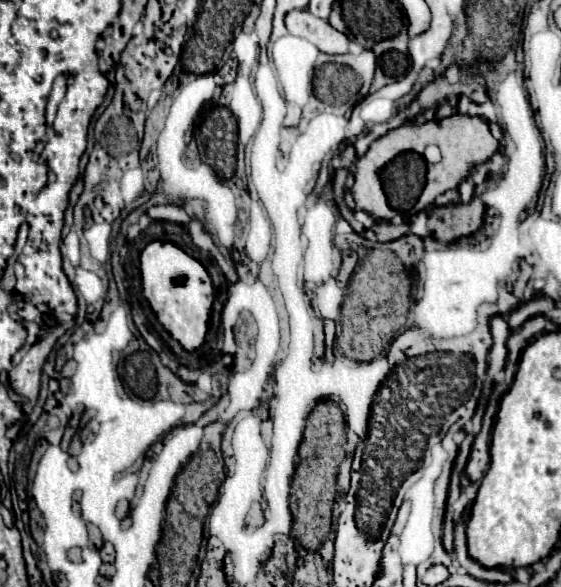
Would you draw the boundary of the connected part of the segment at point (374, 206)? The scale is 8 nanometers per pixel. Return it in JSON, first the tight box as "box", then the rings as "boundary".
{"box":[353,114,499,220],"boundary":[[[455,114],[451,118],[445,118],[443,122],[425,122],[425,124],[413,124],[413,122],[405,122],[401,128],[387,132],[385,136],[381,136],[379,140],[375,140],[371,144],[371,148],[367,150],[365,156],[361,156],[357,160],[357,172],[355,172],[355,184],[353,184],[353,198],[355,198],[355,210],[365,210],[369,216],[373,216],[375,220],[393,220],[399,212],[393,210],[387,202],[387,196],[381,188],[381,170],[391,164],[395,160],[397,154],[405,154],[405,152],[417,152],[419,156],[423,156],[423,150],[435,144],[441,150],[441,162],[439,164],[427,164],[427,174],[425,174],[425,186],[421,190],[421,194],[417,196],[417,204],[413,206],[409,216],[415,216],[423,210],[427,210],[435,198],[447,190],[457,188],[461,182],[465,182],[469,178],[469,174],[473,172],[475,166],[487,162],[499,148],[499,142],[491,136],[487,122],[483,122],[479,116],[461,116]]]}

